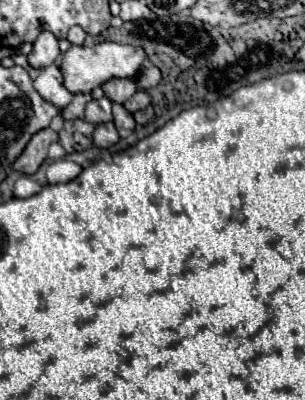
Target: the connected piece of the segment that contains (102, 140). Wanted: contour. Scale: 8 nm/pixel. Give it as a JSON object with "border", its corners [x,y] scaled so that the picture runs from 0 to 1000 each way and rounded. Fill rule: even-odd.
{"border":[[[334,308],[308,323],[302,348],[308,348],[315,368],[361,368],[387,353],[387,328],[380,328],[374,308]]]}

